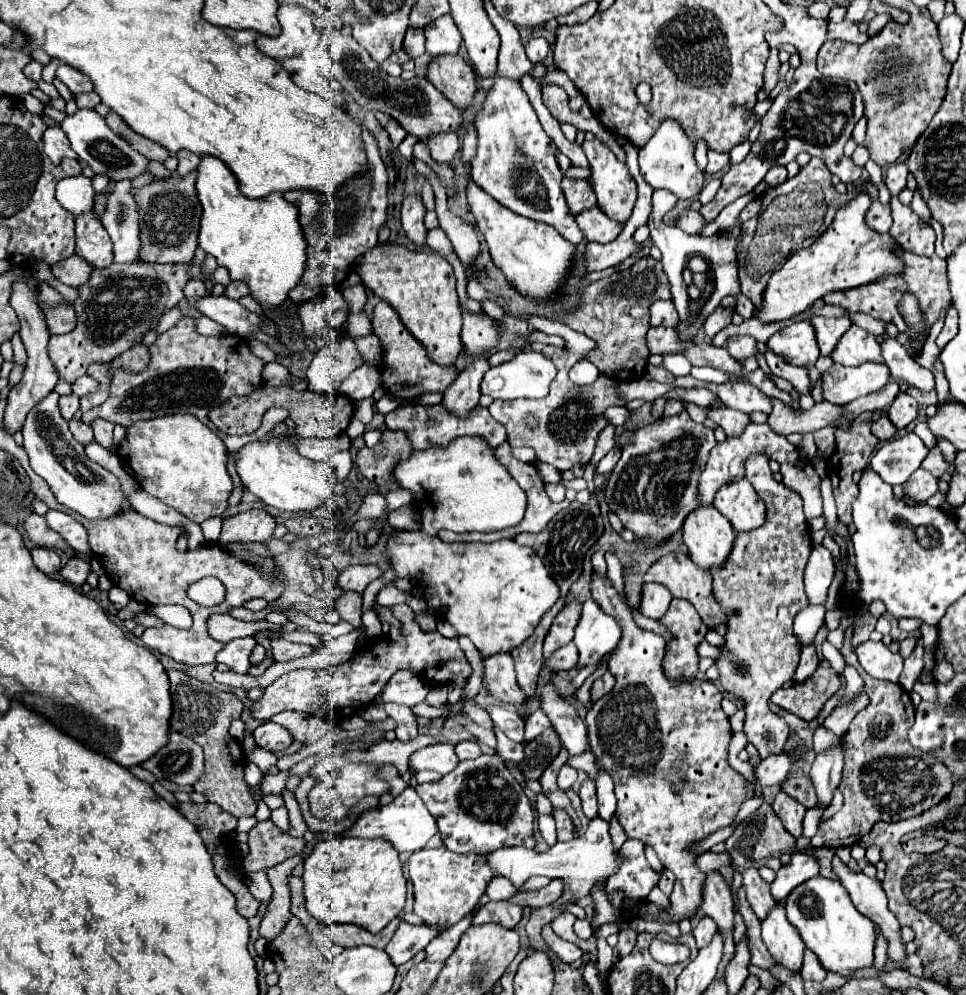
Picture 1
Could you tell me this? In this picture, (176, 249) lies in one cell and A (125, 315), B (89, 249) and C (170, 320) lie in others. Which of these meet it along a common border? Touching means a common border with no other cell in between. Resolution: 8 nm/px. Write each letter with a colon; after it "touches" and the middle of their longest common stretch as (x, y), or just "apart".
A: touches (163, 262)
B: apart
C: apart

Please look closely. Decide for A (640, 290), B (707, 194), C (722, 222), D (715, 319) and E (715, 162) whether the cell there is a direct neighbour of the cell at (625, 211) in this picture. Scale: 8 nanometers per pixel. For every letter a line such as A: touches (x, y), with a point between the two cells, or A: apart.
A: apart
B: apart
C: apart
D: apart
E: apart

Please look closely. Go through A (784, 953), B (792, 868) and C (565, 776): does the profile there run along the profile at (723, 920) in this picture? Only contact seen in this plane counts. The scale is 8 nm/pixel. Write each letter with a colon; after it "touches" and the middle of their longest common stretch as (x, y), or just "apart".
A: apart
B: apart
C: apart

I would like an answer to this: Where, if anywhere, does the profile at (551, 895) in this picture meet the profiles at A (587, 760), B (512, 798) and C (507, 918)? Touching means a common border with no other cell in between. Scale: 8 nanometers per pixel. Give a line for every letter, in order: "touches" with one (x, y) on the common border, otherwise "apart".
A: apart
B: apart
C: touches (516, 903)

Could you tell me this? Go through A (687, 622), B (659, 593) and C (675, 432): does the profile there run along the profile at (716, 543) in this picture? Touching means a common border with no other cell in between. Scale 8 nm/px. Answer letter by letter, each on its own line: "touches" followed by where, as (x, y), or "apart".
A: apart
B: apart
C: touches (686, 516)

